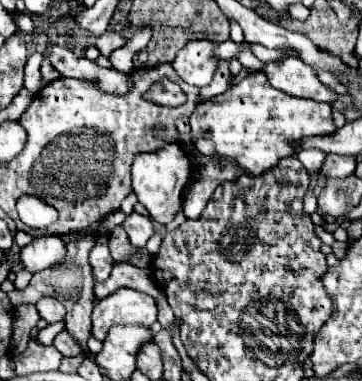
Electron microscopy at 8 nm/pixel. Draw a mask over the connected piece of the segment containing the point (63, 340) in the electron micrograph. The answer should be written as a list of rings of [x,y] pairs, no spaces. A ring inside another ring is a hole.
[[[61,331],[61,333],[55,337],[53,345],[55,345],[57,351],[61,351],[65,357],[73,357],[73,355],[81,353],[81,347],[73,341],[73,337],[69,337],[67,331]]]

